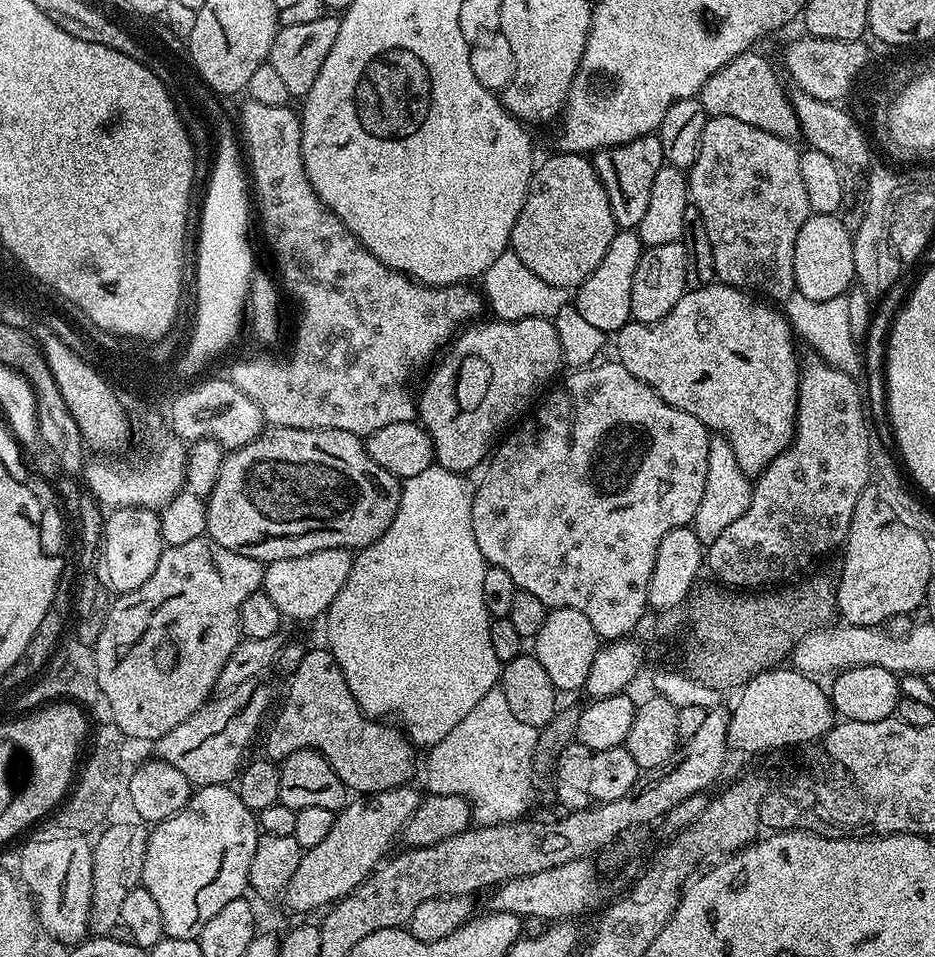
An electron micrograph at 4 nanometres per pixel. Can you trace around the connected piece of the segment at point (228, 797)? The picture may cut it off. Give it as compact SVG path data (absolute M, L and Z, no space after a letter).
M227 784L197 787L178 814L160 821L149 831L140 882L156 900L165 936L199 938L202 926L226 902L239 900L249 891L250 861L261 835L257 813L242 802L235 787Z

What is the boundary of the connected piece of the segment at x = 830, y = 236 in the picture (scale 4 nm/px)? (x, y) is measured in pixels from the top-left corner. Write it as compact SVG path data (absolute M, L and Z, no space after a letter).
M809 215L802 230L798 230L798 242L794 242L796 291L814 302L845 295L856 279L852 239L853 233L848 232L839 215Z

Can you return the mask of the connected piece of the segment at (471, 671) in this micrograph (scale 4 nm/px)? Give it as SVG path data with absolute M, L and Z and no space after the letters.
M433 462L429 468L422 470L422 474L414 474L414 478L403 481L400 489L400 505L394 514L394 522L369 548L359 549L352 561L352 569L342 586L338 590L338 598L330 605L326 613L328 620L328 641L326 647L334 654L342 674L346 678L346 686L354 694L358 706L366 715L373 718L392 718L397 716L401 720L402 731L413 745L428 750L450 734L454 726L470 713L470 710L482 701L484 695L492 688L497 687L502 671L502 662L498 654L494 654L494 645L490 643L490 626L493 617L486 610L486 602L482 602L482 578L489 565L484 559L482 550L478 550L478 542L474 542L472 529L472 494L473 485L464 484L465 477L458 472L451 472L441 468Z

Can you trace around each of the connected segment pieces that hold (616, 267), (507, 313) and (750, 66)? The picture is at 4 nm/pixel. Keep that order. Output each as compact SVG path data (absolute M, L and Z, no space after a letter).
M618 230L606 246L606 255L602 262L588 275L574 292L574 306L586 322L598 326L605 334L614 334L623 324L632 320L630 310L630 286L634 286L634 270L638 270L640 256L644 253L640 242L640 233L636 230Z
M510 248L504 251L489 266L481 279L484 286L482 294L487 307L497 319L504 321L521 321L522 318L555 319L559 310L569 307L572 300L571 291L564 287L551 286L543 282Z
M756 50L738 54L738 58L722 66L722 70L715 72L702 86L698 99L709 116L738 118L738 122L758 126L758 130L766 130L783 140L795 141L801 135L789 90L784 89L771 62L759 56Z

